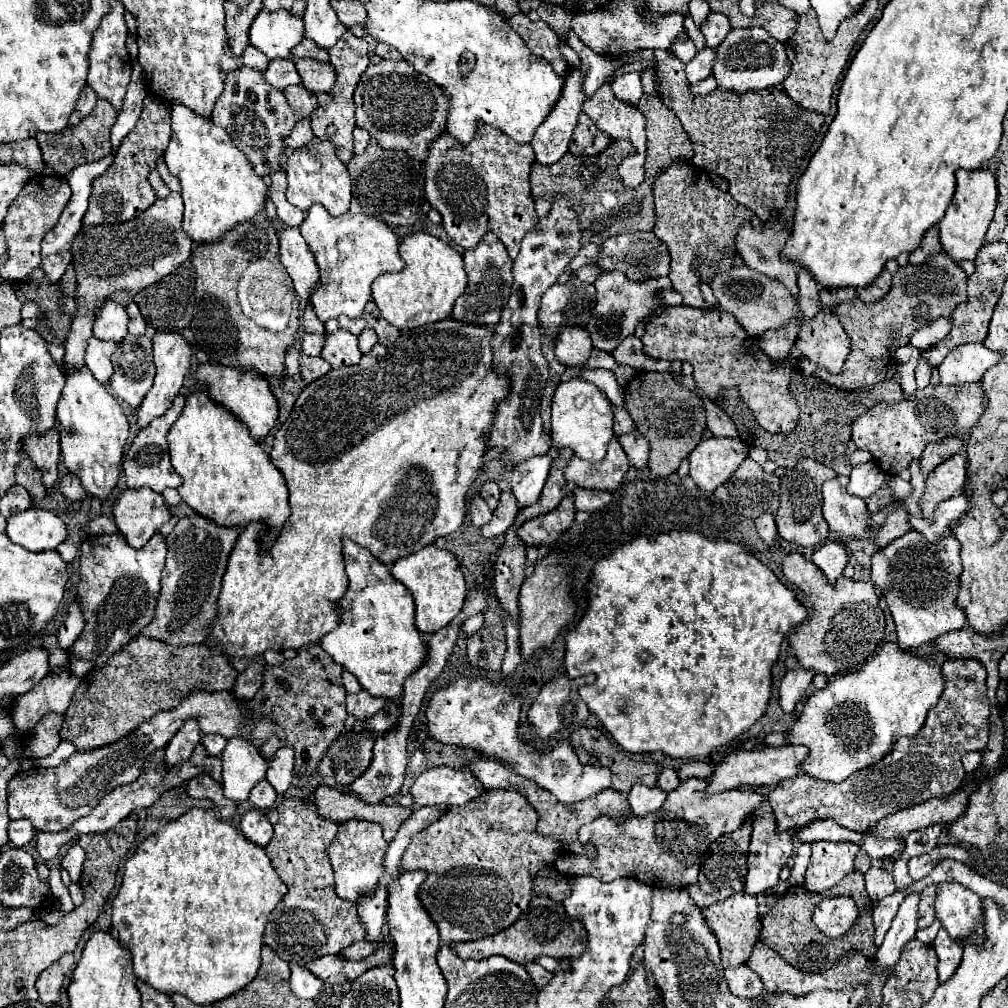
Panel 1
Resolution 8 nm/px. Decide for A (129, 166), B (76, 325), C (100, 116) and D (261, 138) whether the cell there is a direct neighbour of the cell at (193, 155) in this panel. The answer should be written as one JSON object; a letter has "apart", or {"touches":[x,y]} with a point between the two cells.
{"A":{"touches":[169,131]},"B":{"touches":[182,220]},"C":"apart","D":{"touches":[238,148]}}

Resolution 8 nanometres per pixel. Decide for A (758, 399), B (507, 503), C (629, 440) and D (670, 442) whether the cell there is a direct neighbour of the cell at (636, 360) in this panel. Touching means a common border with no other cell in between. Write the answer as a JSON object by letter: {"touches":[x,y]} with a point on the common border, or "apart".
{"A":{"touches":[656,359]},"B":"apart","C":"apart","D":{"touches":[655,371]}}

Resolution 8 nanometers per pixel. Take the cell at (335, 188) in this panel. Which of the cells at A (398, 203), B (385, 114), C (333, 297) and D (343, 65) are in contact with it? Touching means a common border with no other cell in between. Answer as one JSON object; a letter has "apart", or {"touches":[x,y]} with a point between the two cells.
{"A":{"touches":[351,180]},"B":"apart","C":{"touches":[327,210]},"D":{"touches":[335,150]}}

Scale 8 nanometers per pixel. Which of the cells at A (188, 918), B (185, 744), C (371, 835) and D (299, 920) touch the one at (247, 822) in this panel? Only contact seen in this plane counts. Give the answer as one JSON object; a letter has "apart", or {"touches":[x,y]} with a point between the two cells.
{"A":{"touches":[249,839]},"B":"apart","C":"apart","D":{"touches":[272,837]}}

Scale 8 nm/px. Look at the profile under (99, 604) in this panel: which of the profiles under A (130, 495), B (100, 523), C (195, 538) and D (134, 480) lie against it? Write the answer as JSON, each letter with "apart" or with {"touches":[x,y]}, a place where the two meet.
{"A":{"touches":[130,545]},"B":{"touches":[101,534]},"C":{"touches":[159,585]},"D":"apart"}

